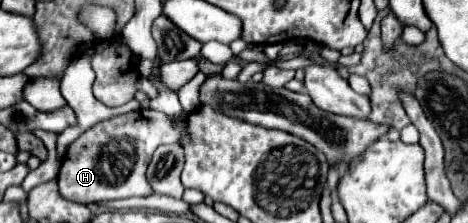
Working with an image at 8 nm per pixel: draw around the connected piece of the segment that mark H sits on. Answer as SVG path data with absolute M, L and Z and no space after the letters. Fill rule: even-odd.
M141 109L103 120L95 124L93 128L85 130L67 148L67 154L63 158L63 164L57 176L59 194L79 204L119 200L119 198L131 198L131 196L151 196L153 190L149 188L149 182L145 178L147 164L157 146L175 144L180 141L180 136L180 132L174 128L169 117L151 109ZM125 138L129 140L127 142L129 148L133 146L131 152L119 152L115 156L109 156L109 154L105 156L105 150L109 150L115 144L123 144Z

